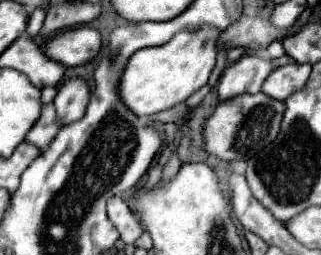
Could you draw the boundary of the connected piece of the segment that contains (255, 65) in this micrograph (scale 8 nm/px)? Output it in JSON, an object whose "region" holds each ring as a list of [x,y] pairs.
{"region":[[[242,55],[236,63],[228,65],[218,81],[218,99],[232,99],[236,95],[242,95],[242,93],[258,93],[264,79],[272,73],[272,61],[270,59],[262,59],[258,55]]]}

